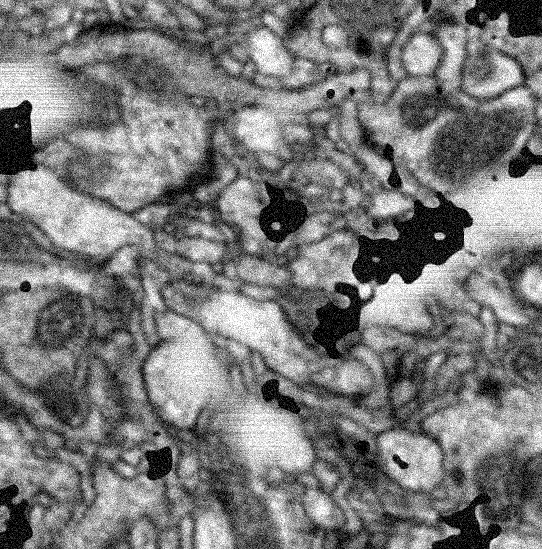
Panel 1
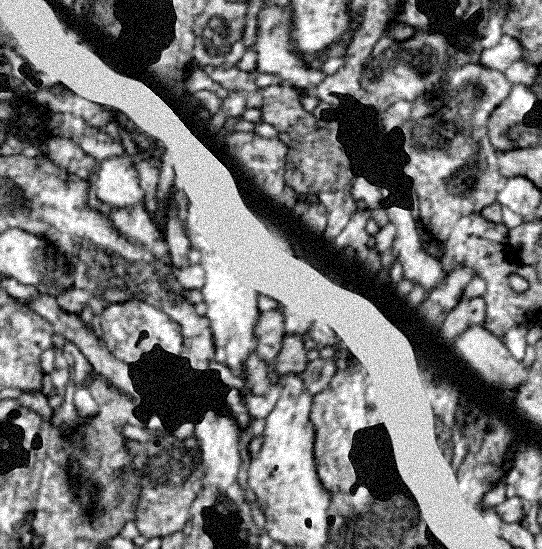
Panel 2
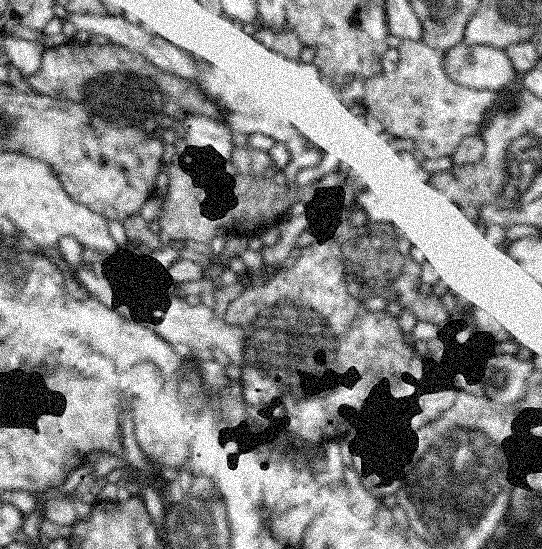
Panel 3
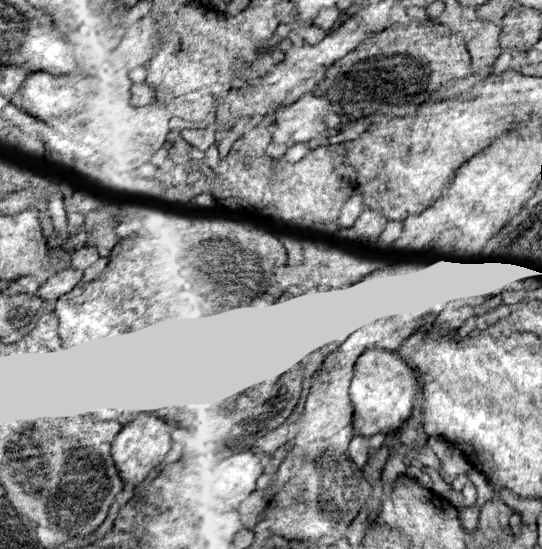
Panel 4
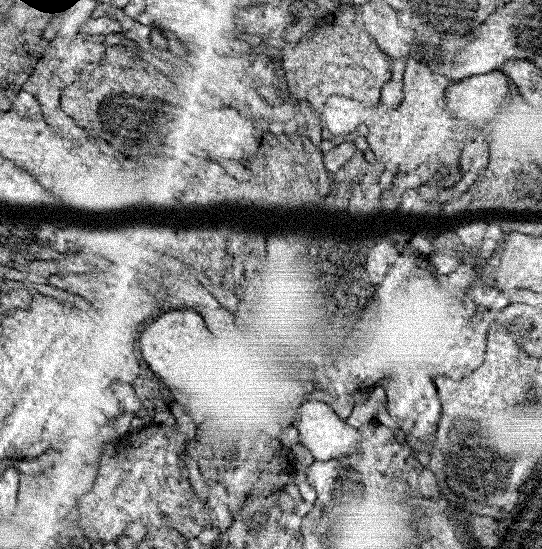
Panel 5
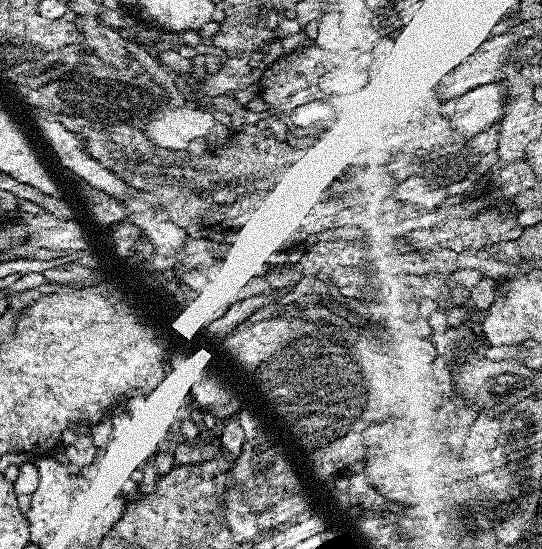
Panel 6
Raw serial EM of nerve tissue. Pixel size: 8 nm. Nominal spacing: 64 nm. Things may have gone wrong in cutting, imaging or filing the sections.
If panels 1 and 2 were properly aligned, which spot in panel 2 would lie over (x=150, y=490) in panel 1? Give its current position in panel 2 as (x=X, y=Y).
(x=34, y=333)

